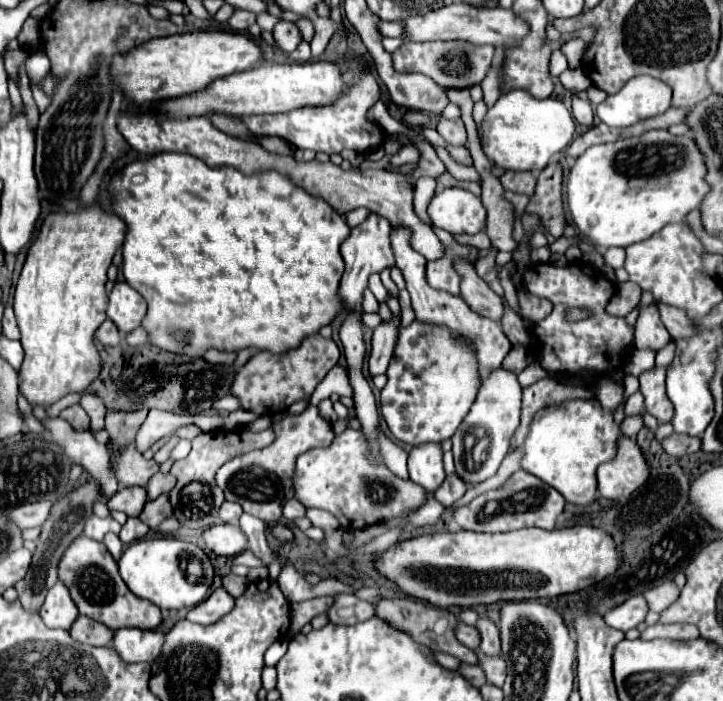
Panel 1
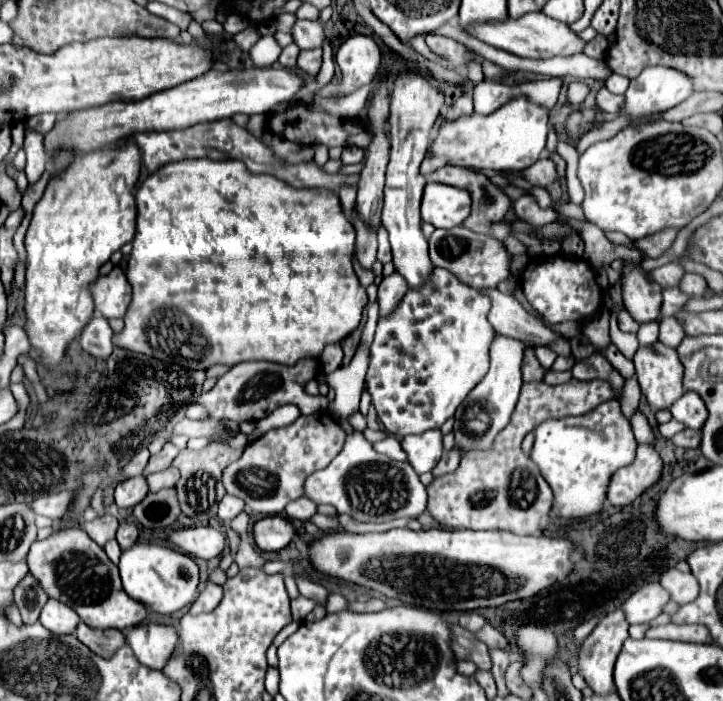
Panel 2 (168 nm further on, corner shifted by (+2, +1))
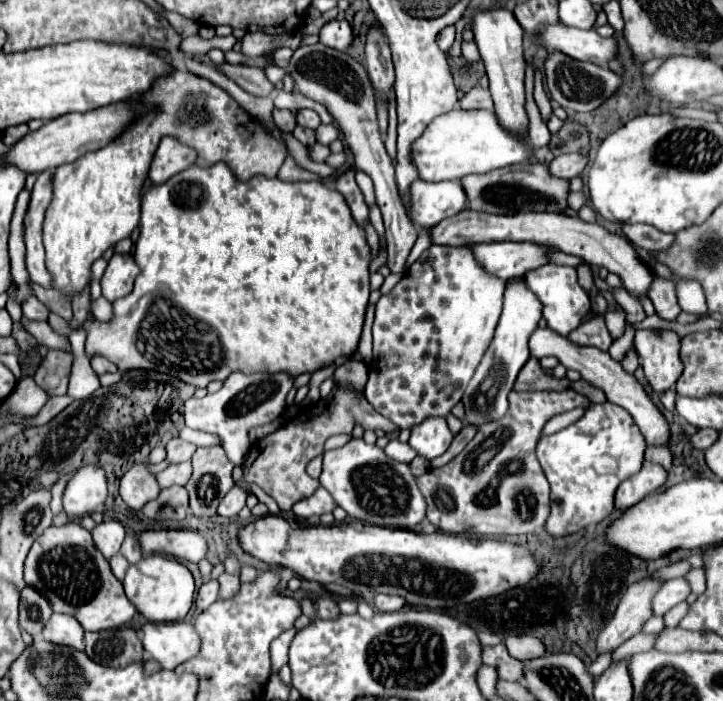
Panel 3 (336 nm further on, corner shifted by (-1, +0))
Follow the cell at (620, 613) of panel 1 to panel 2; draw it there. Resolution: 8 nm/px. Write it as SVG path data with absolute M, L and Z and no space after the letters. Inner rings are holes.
M650 582L622 604L622 612L628 624L646 624L662 612L668 598L668 592L658 582Z

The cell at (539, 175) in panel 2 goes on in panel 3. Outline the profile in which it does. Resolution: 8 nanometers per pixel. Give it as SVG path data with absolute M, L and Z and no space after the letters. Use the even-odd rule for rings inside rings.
M567 153L567 155L559 155L555 157L549 167L551 167L551 173L555 177L561 177L561 179L573 179L577 177L585 165L587 165L587 157L581 155L581 153Z

